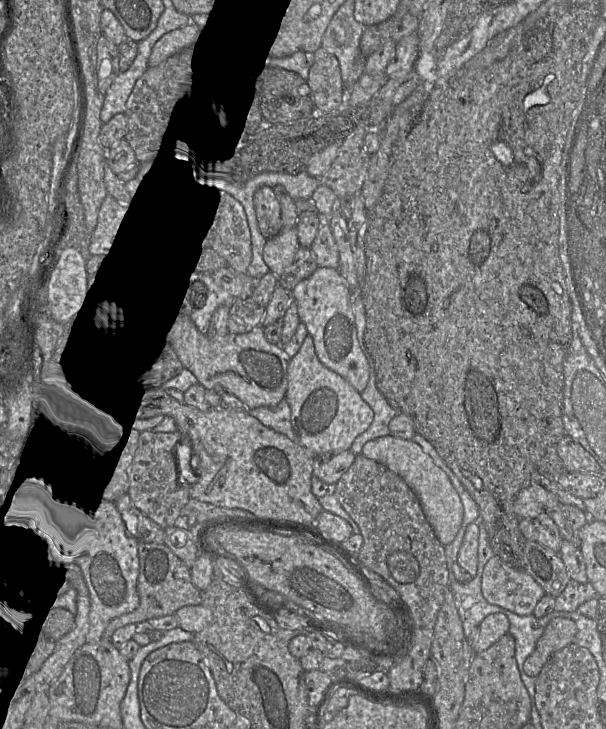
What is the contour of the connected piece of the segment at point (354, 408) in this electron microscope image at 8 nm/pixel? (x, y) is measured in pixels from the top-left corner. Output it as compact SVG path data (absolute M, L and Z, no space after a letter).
M311 335L304 339L299 351L290 358L287 371L286 400L291 409L291 422L298 442L314 456L349 450L355 438L373 420L373 411L361 394L341 375L318 359Z

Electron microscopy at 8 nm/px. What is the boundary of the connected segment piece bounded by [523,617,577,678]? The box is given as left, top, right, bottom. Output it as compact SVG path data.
M562 617L552 620L537 641L535 650L524 662L526 675L536 678L556 652L574 643L576 634L577 626L573 620Z

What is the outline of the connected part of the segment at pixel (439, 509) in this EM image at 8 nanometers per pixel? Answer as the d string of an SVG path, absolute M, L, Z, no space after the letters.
M389 434L367 441L361 454L383 464L406 482L417 496L428 523L443 546L454 540L463 520L462 502L447 474L416 442Z

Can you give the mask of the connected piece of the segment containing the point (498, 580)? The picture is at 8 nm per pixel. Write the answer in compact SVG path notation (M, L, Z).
M496 555L484 567L481 591L488 603L520 616L533 614L537 603L546 594L528 573L513 569Z

